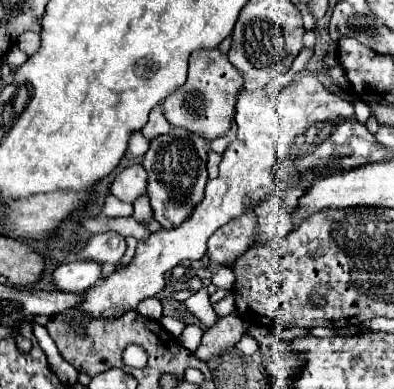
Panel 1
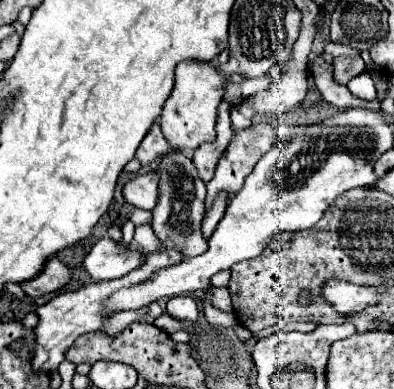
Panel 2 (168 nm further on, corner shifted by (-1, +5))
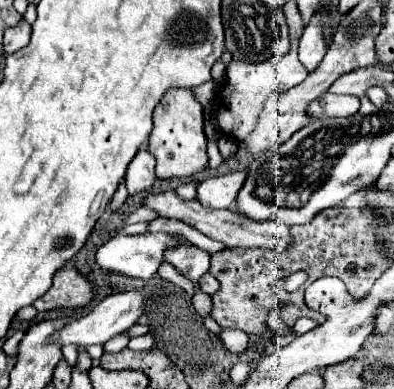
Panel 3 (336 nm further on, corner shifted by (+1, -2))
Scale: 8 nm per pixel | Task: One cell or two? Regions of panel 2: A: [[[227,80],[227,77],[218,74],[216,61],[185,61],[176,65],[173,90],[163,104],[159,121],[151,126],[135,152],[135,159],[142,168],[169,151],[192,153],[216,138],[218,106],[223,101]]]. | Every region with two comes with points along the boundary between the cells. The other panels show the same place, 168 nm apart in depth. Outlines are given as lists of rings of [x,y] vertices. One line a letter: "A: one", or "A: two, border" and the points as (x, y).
A: two, border (157, 122), (163, 138), (171, 150)

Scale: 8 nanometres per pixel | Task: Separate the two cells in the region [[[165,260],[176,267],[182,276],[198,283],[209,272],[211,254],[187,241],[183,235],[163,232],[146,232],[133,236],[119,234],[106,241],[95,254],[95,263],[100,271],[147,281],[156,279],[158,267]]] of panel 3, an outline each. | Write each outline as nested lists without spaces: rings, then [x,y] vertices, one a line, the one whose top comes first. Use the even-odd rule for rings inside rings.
[[[146,232],[137,235],[119,234],[99,247],[95,254],[95,263],[100,271],[117,274],[139,280],[154,280],[158,267],[165,261],[164,252],[172,248],[175,240],[171,234],[163,232]]]
[[[171,234],[171,237],[175,244],[164,252],[164,259],[176,267],[182,276],[198,283],[209,272],[211,254],[187,241],[183,235]]]

